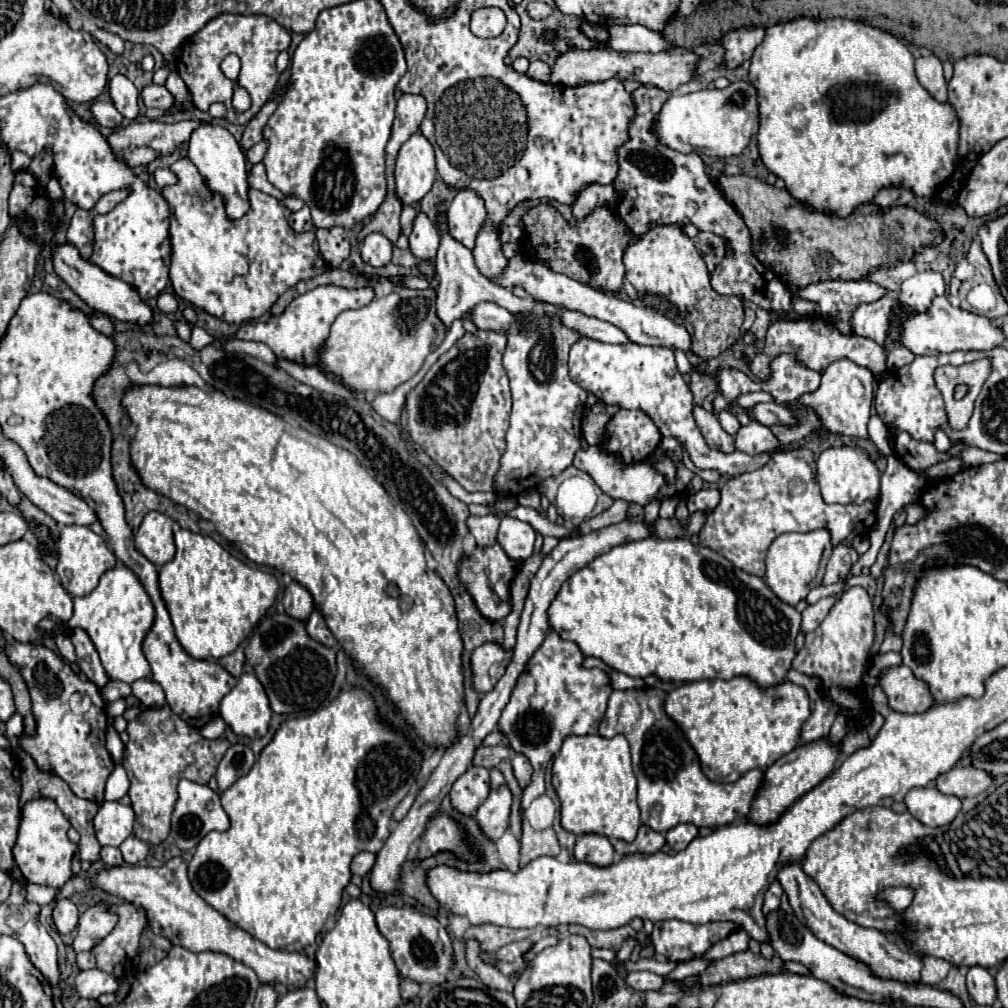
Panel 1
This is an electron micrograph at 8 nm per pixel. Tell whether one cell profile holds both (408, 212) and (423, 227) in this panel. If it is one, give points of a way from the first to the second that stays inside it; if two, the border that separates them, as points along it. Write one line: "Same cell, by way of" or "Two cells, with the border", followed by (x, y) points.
Two cells, with the border (408, 236), (412, 233), (413, 223), (415, 222), (415, 217), (418, 213), (418, 210)

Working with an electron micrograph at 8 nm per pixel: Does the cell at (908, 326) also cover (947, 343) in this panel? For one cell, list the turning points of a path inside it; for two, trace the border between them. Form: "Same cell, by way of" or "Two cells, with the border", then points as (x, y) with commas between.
Same cell, by way of (928, 337)

